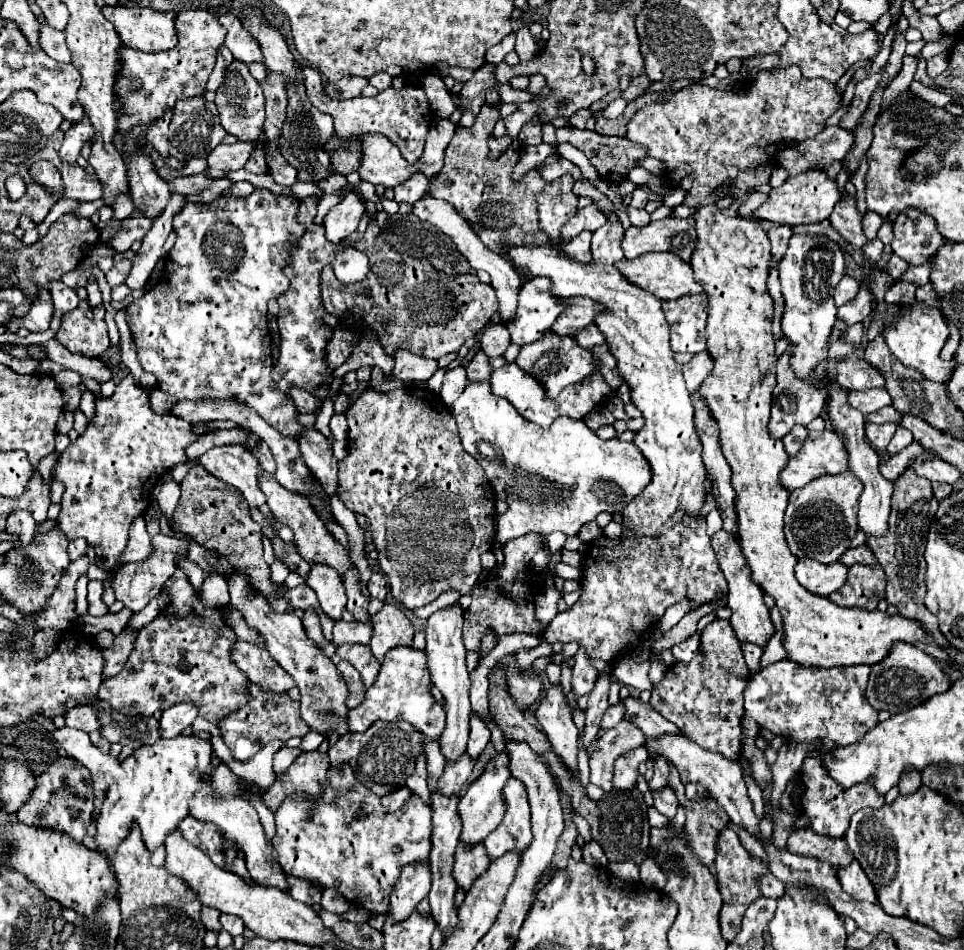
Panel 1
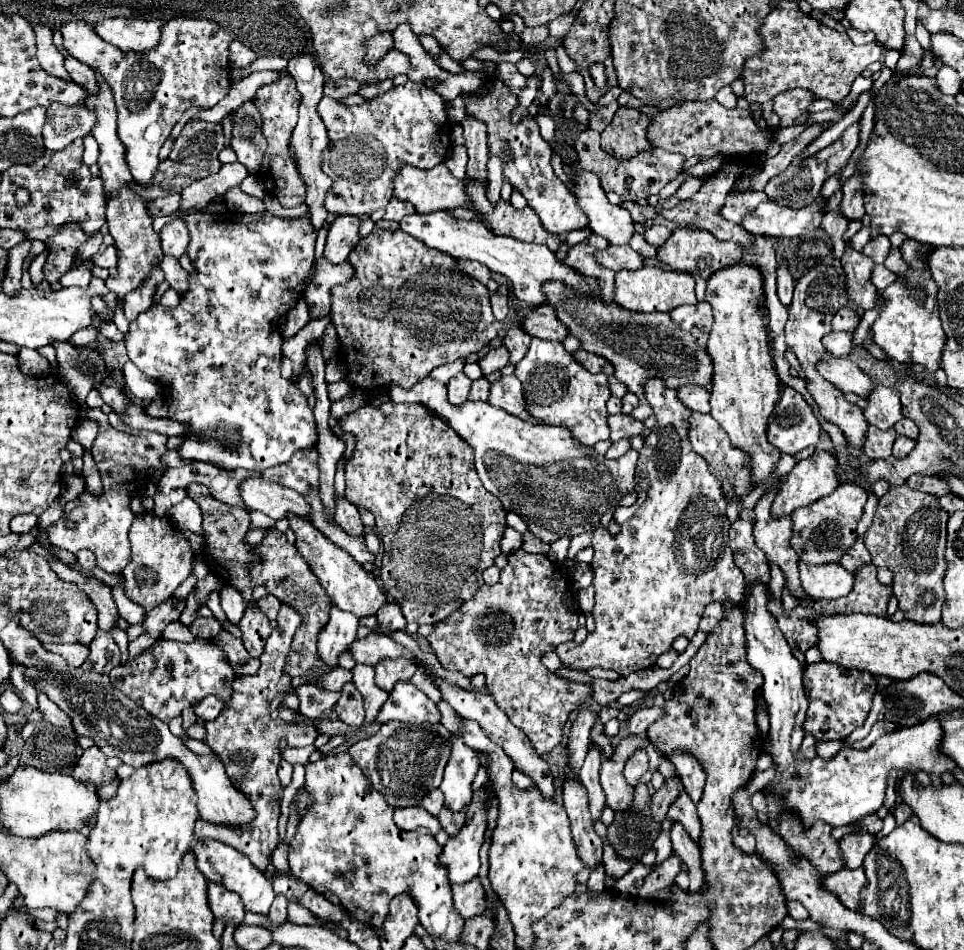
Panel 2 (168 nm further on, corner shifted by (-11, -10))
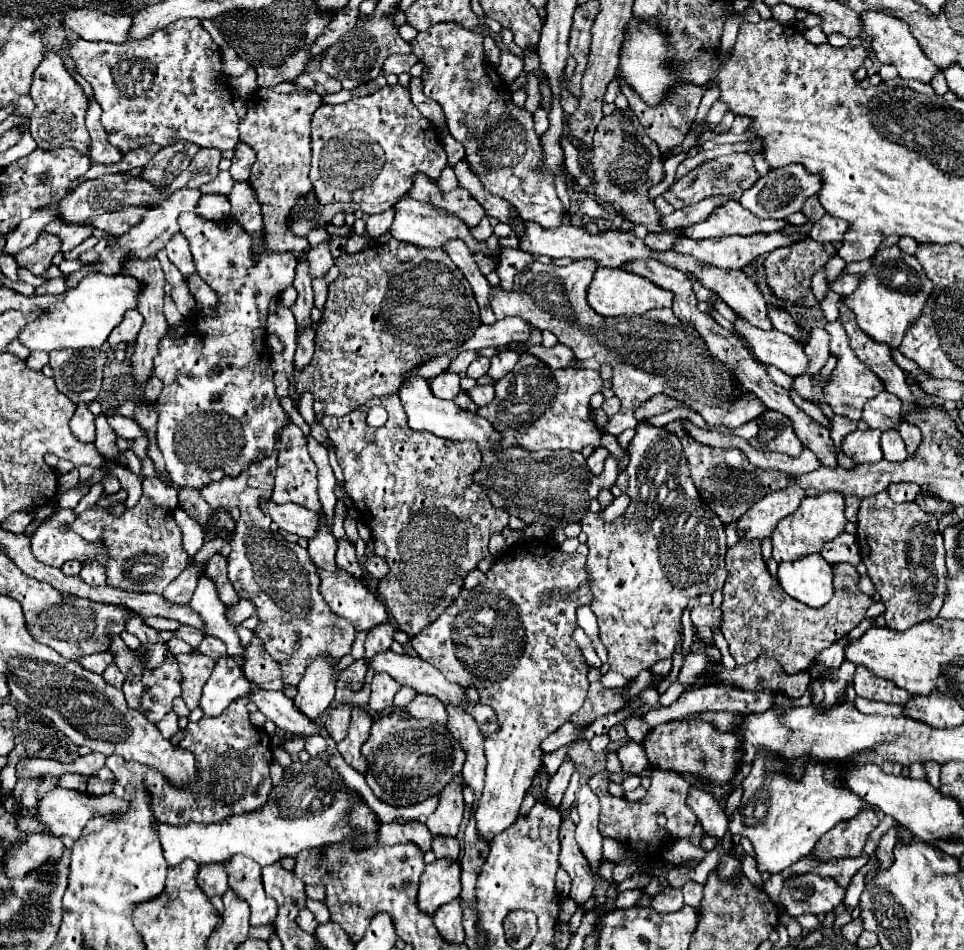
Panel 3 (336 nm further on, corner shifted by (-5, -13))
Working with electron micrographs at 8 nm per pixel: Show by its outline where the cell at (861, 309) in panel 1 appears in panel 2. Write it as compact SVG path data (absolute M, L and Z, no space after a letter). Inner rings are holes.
M831 331L825 339L823 345L827 351L831 351L833 357L845 357L853 349L853 333L849 331Z

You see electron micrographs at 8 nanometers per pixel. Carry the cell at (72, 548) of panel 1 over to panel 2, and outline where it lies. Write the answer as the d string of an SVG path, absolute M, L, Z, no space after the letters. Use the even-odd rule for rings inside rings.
M79 551L79 553L77 553L77 561L79 561L79 565L81 565L83 569L87 569L87 571L93 571L93 569L97 567L95 555L93 555L91 551Z

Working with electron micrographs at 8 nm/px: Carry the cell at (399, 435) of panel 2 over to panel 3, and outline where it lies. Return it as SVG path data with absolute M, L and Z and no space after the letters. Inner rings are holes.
M397 394L367 400L363 406L341 418L323 416L323 426L335 446L337 462L343 468L345 492L357 506L361 520L371 528L375 554L385 558L391 568L387 578L377 584L379 596L399 624L399 630L417 636L457 598L465 574L489 554L487 542L491 534L501 532L503 526L509 524L509 514L503 508L495 508L483 488L473 482L473 472L481 466L479 446L475 446L475 442L451 442L427 432L411 430ZM373 404L379 404L389 412L389 420L381 428L371 428L365 422L367 410Z

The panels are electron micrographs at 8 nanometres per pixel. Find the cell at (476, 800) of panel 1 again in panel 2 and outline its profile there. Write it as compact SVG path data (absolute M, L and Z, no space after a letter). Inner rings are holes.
M485 803L443 847L441 863L449 869L451 883L467 883L479 873L479 849L485 841L487 811L489 805Z

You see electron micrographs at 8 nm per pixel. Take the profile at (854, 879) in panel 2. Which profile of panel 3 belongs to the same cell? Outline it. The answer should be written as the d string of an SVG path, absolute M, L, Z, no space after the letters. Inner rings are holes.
M793 874L783 882L779 894L791 918L801 914L831 912L845 898L845 888L835 884L833 878L823 878L817 874Z

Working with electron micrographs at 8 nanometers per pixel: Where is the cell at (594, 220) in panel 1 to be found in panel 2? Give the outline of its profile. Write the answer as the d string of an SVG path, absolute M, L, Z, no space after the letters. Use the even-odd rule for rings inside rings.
M593 233L587 241L573 245L565 259L565 263L569 263L579 273L597 277L601 281L601 291L603 291L601 301L575 299L561 285L547 285L547 293L549 293L547 297L549 297L549 303L557 309L557 317L567 325L569 333L581 341L583 349L597 353L613 363L615 377L623 381L627 389L639 397L639 407L631 413L631 417L637 421L645 421L647 417L651 417L651 407L647 405L645 393L643 393L643 383L649 377L661 377L665 385L675 389L687 383L697 383L709 389L713 363L709 359L709 353L697 347L695 339L689 333L681 331L667 313L633 313L617 305L617 301L613 299L615 273L609 269L597 269L597 263L593 259L593 253L597 249L605 249L607 245L609 241L605 237Z

